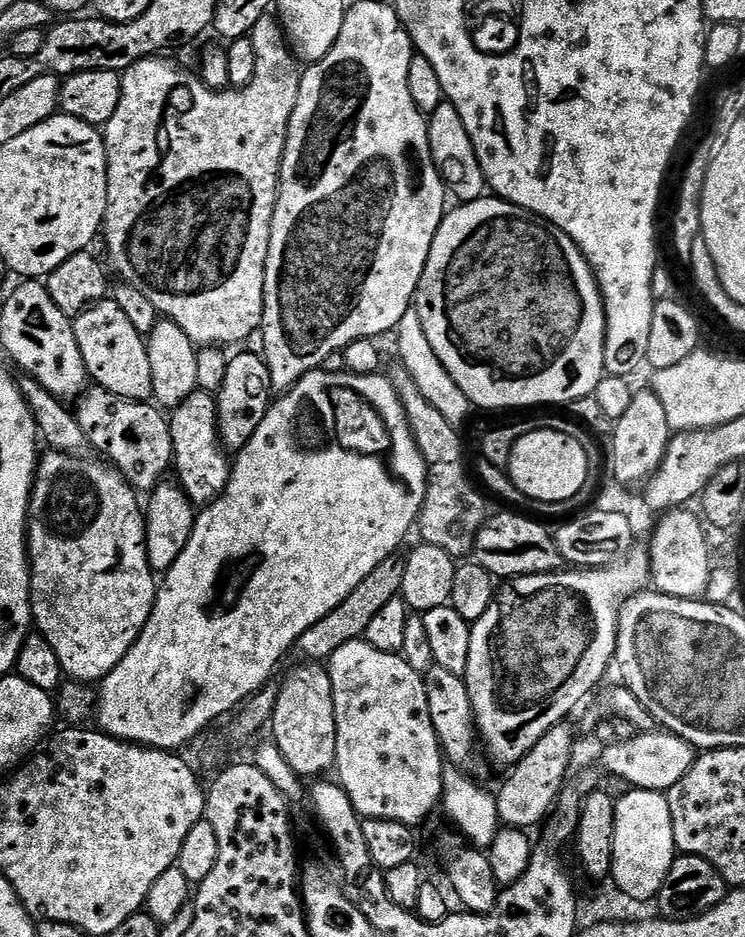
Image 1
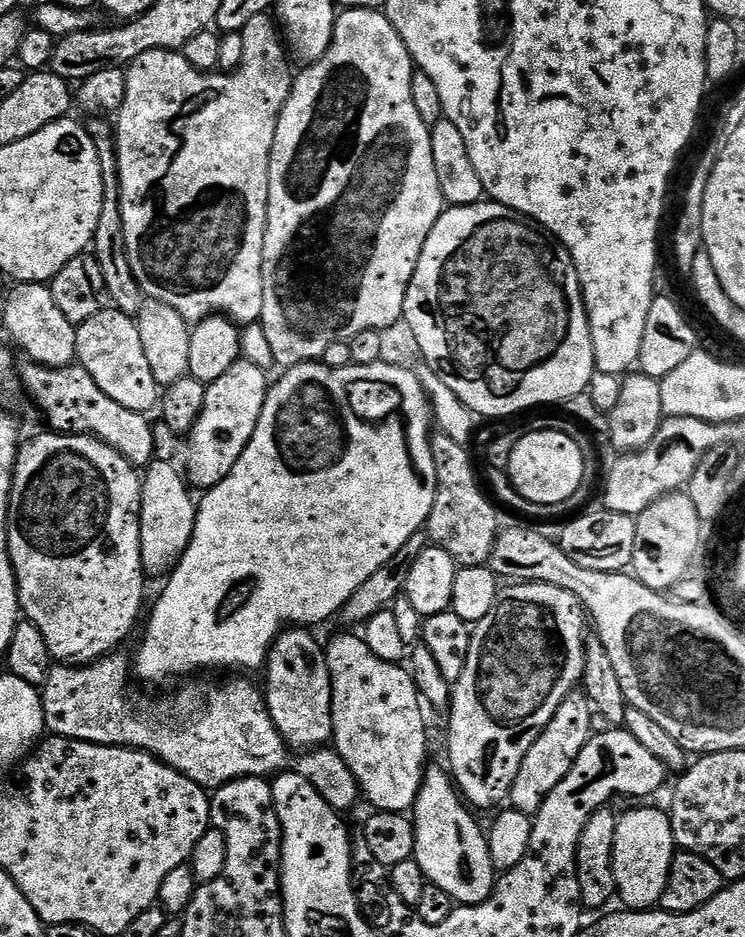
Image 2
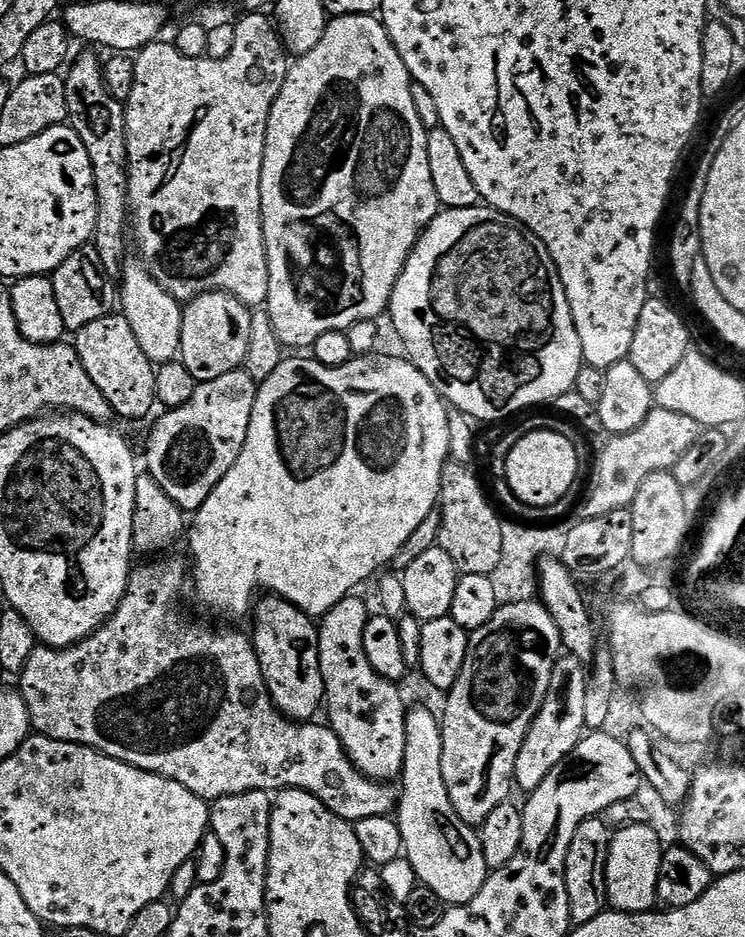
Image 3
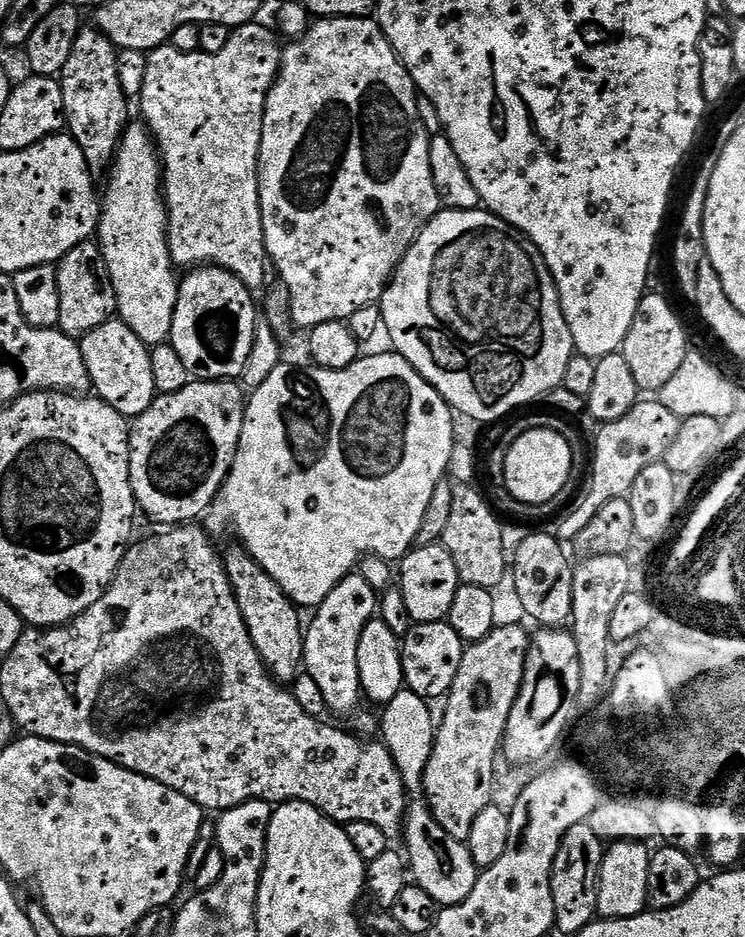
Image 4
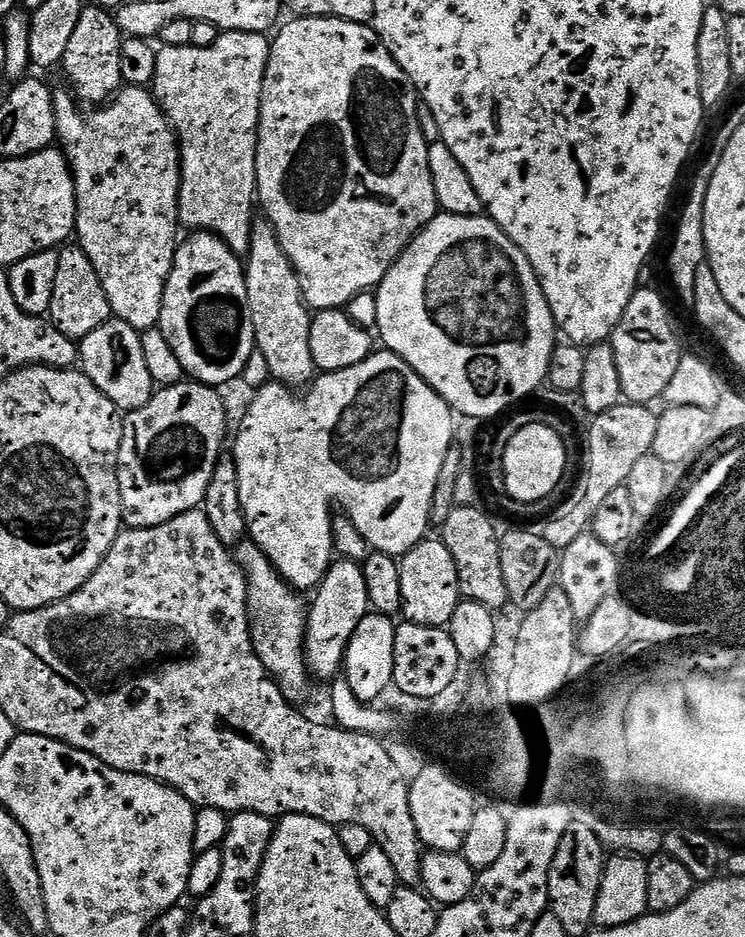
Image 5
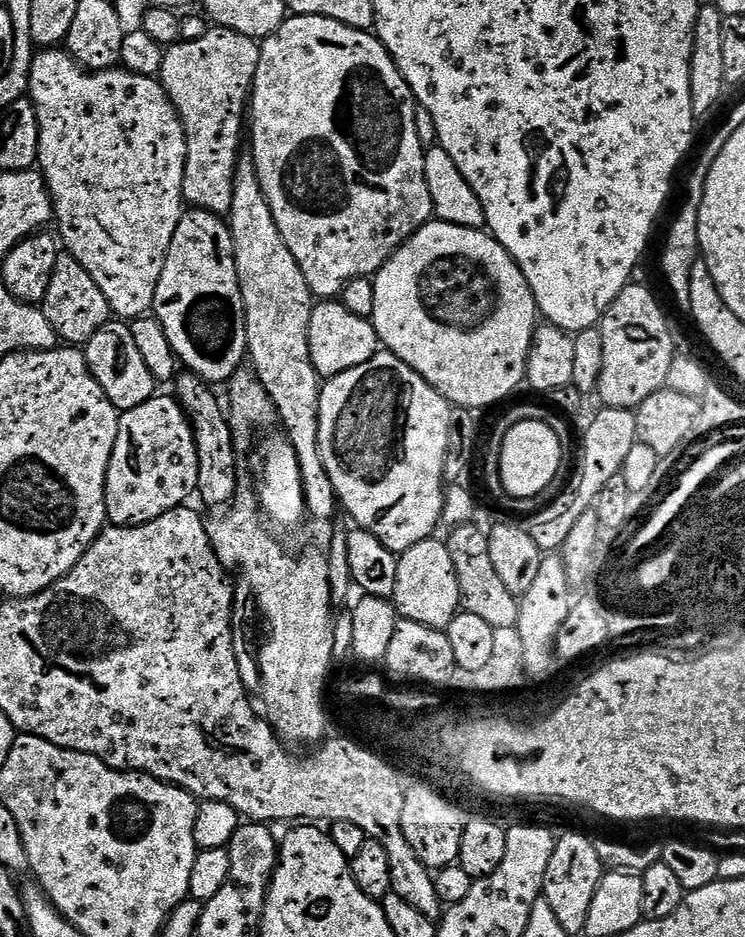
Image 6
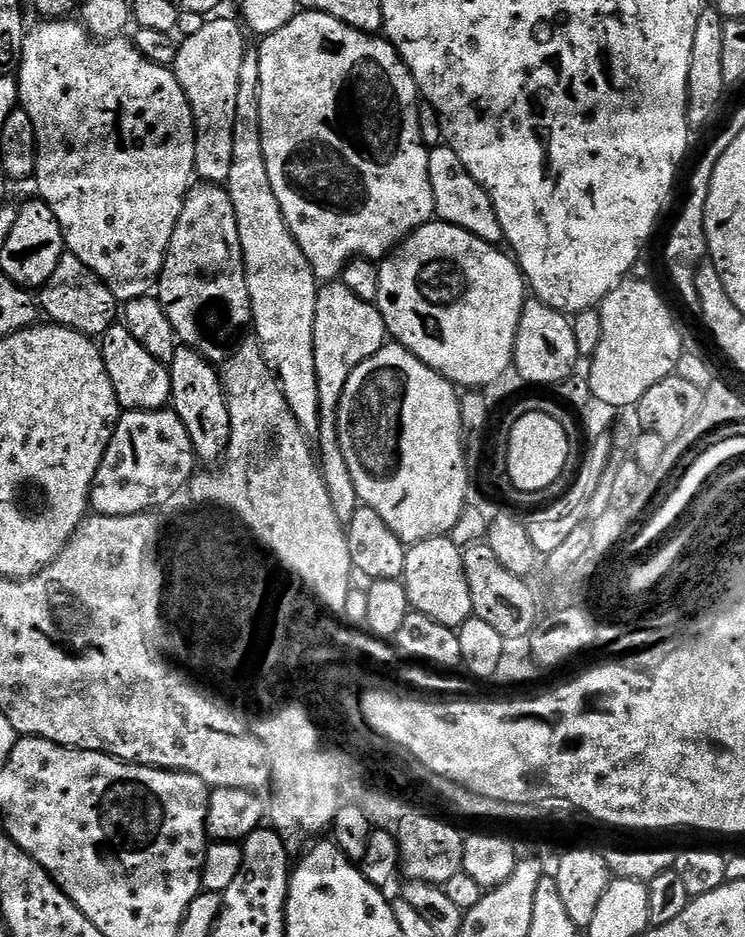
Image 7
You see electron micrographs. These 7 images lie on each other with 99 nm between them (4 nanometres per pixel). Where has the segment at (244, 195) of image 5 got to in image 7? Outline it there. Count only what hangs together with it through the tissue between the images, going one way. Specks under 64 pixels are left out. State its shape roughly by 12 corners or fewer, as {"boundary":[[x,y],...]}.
{"boundary":[[209,19],[174,71],[196,123],[194,172],[230,174],[245,36]]}

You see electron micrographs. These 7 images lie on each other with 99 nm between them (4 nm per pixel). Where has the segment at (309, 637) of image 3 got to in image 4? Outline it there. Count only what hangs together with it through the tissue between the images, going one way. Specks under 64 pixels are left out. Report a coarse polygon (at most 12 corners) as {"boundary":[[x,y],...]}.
{"boundary":[[244,549],[222,559],[265,668],[305,671],[301,609]]}

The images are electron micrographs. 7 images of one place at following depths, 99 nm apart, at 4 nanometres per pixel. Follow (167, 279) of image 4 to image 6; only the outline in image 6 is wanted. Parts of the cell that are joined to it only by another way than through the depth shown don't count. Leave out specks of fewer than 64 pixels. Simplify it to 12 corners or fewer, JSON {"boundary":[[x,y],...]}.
{"boundary":[[33,55],[58,236],[117,317],[153,311],[186,211],[159,79]]}

